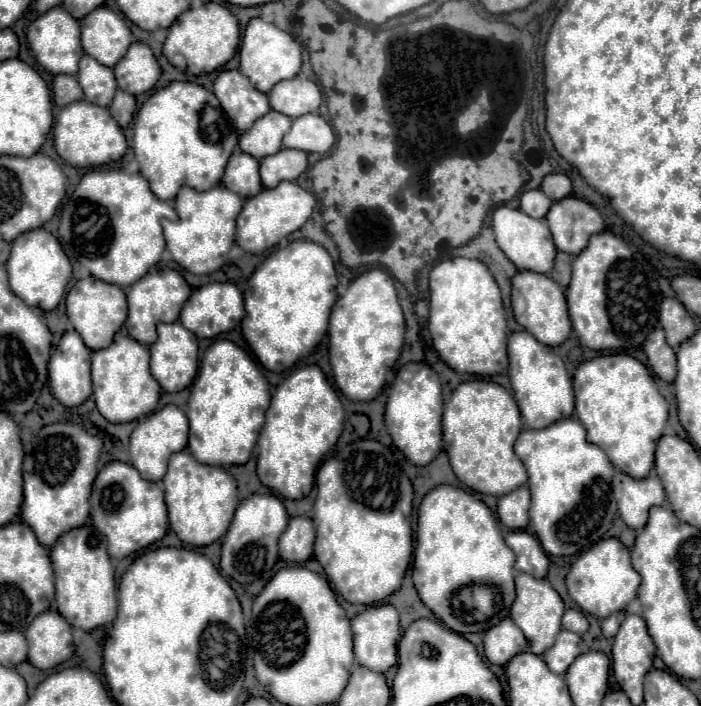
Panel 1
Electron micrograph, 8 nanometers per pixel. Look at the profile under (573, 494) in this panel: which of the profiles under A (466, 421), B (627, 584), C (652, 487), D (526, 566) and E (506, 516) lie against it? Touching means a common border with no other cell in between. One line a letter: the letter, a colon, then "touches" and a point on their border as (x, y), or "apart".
A: touches (519, 457)
B: touches (590, 546)
C: touches (613, 494)
D: touches (541, 545)
E: touches (530, 503)

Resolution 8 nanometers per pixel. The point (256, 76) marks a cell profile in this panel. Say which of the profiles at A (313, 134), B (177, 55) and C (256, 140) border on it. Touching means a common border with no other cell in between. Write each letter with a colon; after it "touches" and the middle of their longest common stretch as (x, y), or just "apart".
A: apart
B: touches (240, 43)
C: apart

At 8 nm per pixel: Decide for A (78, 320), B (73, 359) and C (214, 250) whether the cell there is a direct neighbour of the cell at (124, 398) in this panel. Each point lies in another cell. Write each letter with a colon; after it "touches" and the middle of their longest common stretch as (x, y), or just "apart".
A: touches (108, 344)
B: touches (90, 374)
C: apart

